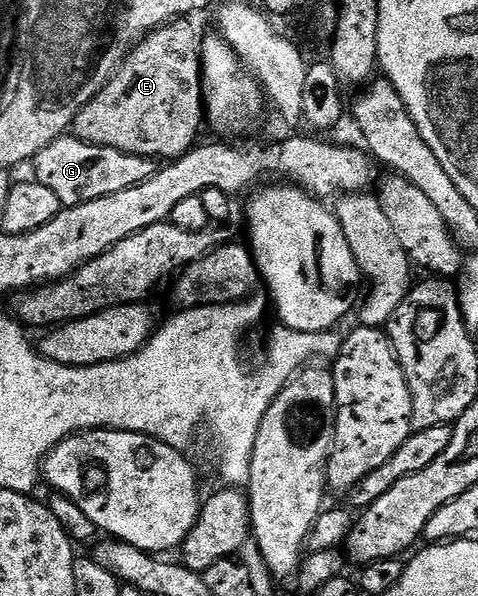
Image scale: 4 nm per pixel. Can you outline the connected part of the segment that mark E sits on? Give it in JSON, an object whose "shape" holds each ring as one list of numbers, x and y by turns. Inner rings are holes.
{"shape":[[187,18,172,20,140,42,128,54,119,73,77,114,74,135,90,144,109,146,134,156,158,158,163,162,174,162,196,147,200,139,199,127,205,124,203,41,191,23]]}

